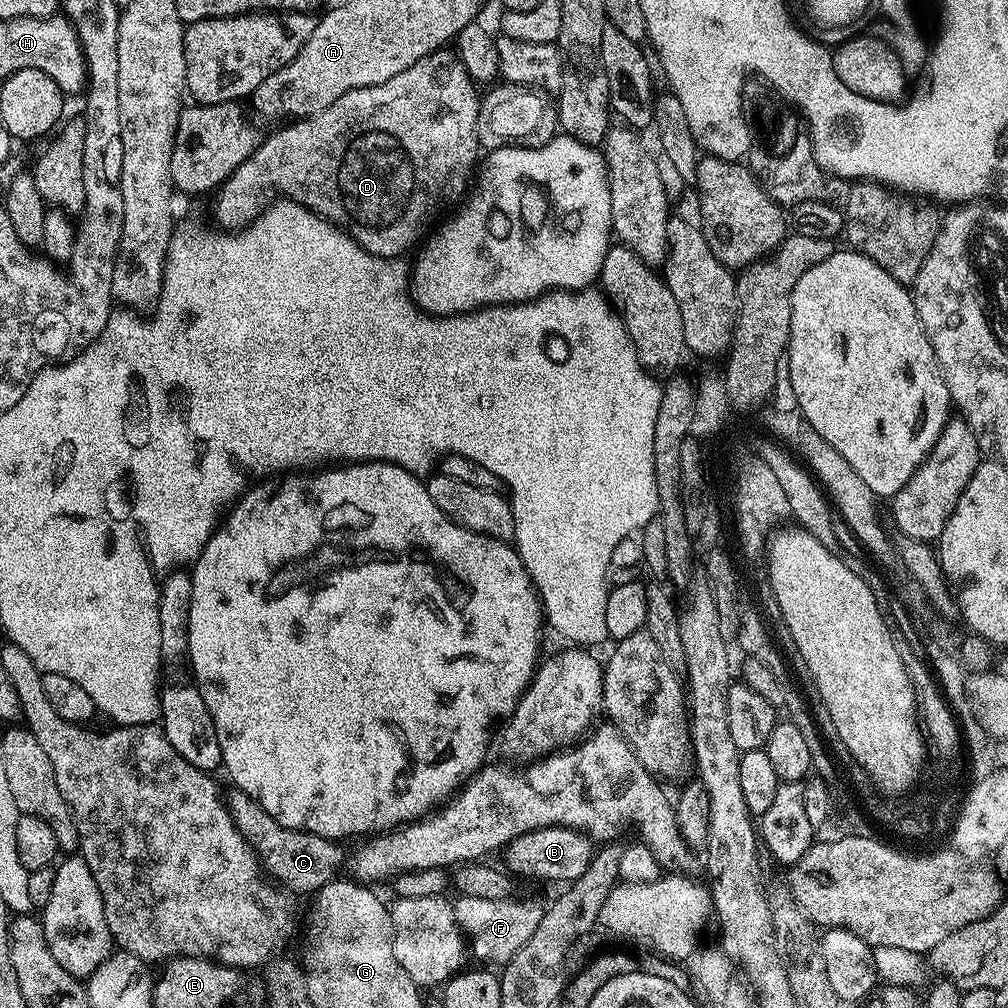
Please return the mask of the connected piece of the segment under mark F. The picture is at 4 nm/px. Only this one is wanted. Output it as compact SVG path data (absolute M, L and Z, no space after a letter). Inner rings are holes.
M460 896L452 905L452 913L456 919L456 927L465 937L472 939L472 952L480 960L485 960L485 965L503 966L508 963L510 958L514 958L514 954L522 946L526 946L526 942L530 942L530 934L534 934L534 930L538 930L538 922L542 911L541 905L527 904L524 900L512 900L513 898L505 898L503 900L491 900L490 898L474 898L473 896Z

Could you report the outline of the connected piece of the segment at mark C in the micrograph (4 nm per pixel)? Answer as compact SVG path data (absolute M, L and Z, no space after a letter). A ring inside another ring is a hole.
M232 790L229 796L227 793L226 807L232 813L236 829L244 835L245 843L262 865L263 871L277 885L283 886L289 893L314 894L322 885L333 879L332 867L336 864L337 848L333 841L318 834L283 828L281 824L274 822L274 818L270 818L270 814L266 814L266 810L262 810L262 806L258 806L258 802L254 802L245 792L239 790Z

